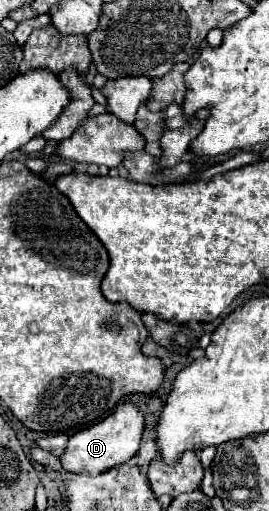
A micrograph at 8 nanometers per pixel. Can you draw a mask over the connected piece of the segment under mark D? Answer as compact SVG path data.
M131 402L119 404L117 410L109 418L85 428L85 430L79 430L69 438L67 452L63 454L61 464L71 474L89 474L89 476L103 474L103 472L115 468L117 464L129 462L137 454L143 428L145 428L145 424L143 424L141 410Z

